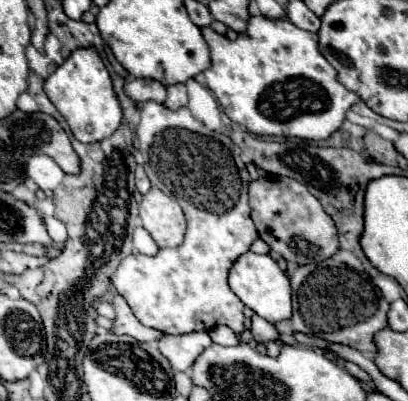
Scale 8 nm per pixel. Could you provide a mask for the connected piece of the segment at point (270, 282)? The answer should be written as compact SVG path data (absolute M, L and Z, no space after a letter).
M247 252L239 256L229 272L229 286L239 296L239 300L265 318L269 324L277 324L281 320L291 318L291 286L287 274L277 266L271 256L261 256L255 252Z

